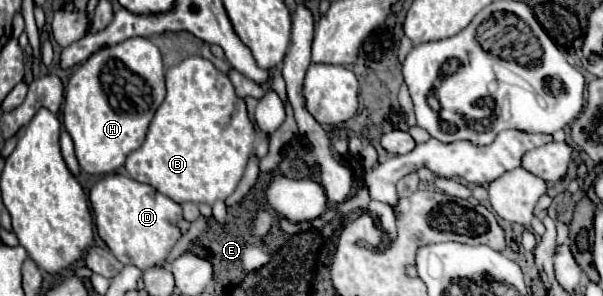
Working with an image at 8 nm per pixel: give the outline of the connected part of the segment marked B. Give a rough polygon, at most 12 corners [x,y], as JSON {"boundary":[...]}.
{"boundary":[[208,59],[166,71],[132,179],[176,203],[236,189],[254,123]]}

